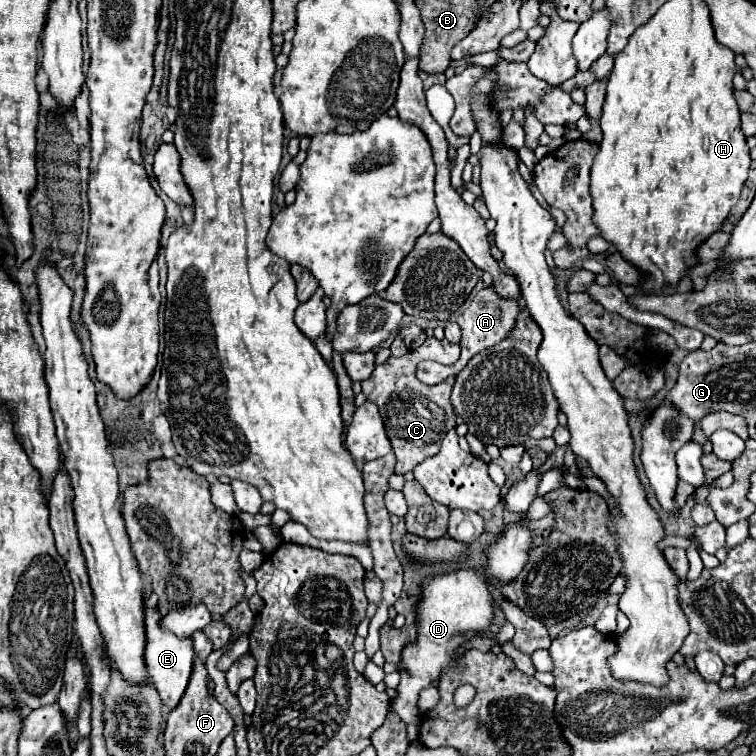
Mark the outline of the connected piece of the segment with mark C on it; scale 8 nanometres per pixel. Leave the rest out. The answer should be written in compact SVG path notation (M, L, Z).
M435 337L425 339L425 343L415 349L407 351L401 357L389 357L385 363L377 365L373 375L361 383L363 395L367 401L375 401L379 407L379 413L385 423L387 437L391 441L393 453L397 457L395 473L403 475L407 471L413 471L421 459L427 459L429 455L437 453L437 447L441 447L441 439L445 437L445 431L455 427L455 413L449 403L453 379L445 379L439 385L425 385L415 377L417 363L423 359L439 359L439 361L457 361L459 359L459 345L449 343L447 339L437 341Z

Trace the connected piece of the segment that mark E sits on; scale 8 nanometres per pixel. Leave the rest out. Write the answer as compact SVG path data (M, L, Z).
M145 605L145 621L143 621L145 623L145 637L147 637L145 653L143 653L145 669L147 669L149 679L153 681L155 689L159 691L165 709L171 711L181 701L181 695L185 693L185 687L189 683L195 651L193 651L193 639L181 639L181 637L173 635L171 631L161 629L159 621L161 621L161 613L157 611L157 607Z

